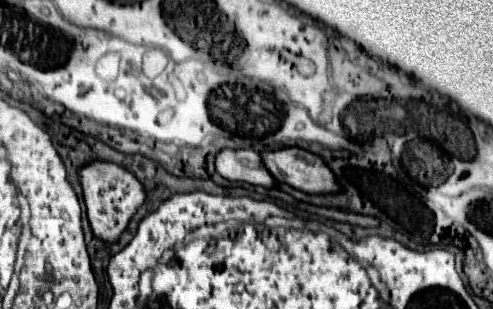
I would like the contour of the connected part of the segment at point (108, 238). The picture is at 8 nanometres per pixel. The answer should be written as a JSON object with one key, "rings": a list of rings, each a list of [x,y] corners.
{"rings":[[[101,159],[87,161],[83,167],[79,167],[77,175],[83,189],[87,219],[89,219],[93,235],[101,239],[103,243],[117,243],[121,233],[127,229],[131,217],[145,203],[147,193],[145,193],[143,183],[125,167],[111,161],[101,161]]]}

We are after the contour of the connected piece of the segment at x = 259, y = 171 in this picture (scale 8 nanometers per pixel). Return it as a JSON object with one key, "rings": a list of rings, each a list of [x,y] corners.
{"rings":[[[225,149],[217,155],[217,161],[215,161],[217,173],[229,181],[273,189],[277,181],[271,177],[269,169],[263,165],[265,163],[261,159],[261,153],[253,149],[239,149],[239,151]]]}

